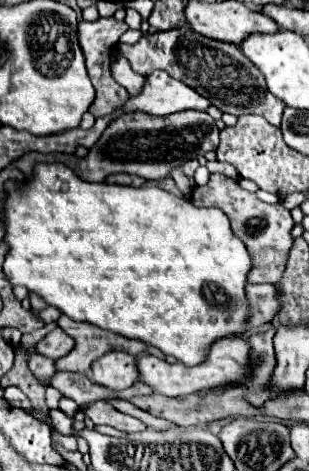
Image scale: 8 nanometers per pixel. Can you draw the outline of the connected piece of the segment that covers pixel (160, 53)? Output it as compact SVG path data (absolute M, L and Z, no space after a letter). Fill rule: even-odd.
M176 27L168 31L156 31L152 35L148 33L134 45L120 43L118 49L130 61L136 73L146 77L162 69L170 73L174 79L196 89L200 95L206 95L212 101L212 105L216 105L224 113L232 113L236 117L246 113L262 115L276 127L282 121L282 111L286 105L280 99L274 99L270 91L266 91L262 73L238 51L234 43L224 43L198 35L190 27Z

